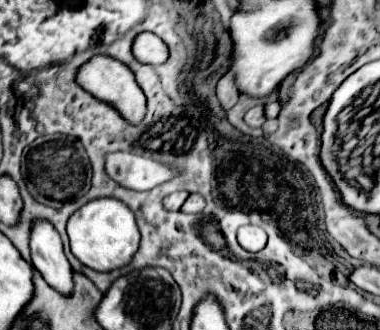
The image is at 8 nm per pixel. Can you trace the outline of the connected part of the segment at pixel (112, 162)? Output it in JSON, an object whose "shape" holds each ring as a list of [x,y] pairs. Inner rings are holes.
{"shape":[[[129,152],[105,154],[105,172],[111,180],[131,190],[151,190],[177,174],[165,164]]]}

